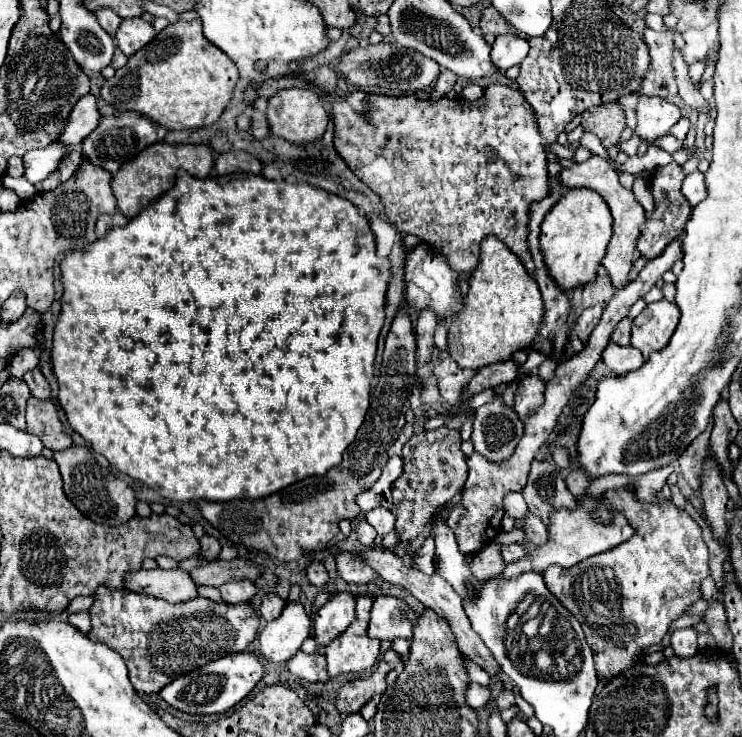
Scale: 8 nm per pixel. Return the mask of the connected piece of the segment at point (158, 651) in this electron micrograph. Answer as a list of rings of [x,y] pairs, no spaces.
[[[98,588],[90,608],[92,630],[88,636],[94,642],[104,642],[124,658],[130,682],[140,694],[160,692],[174,678],[192,672],[228,652],[244,652],[254,642],[260,620],[252,604],[228,604],[208,598],[192,598],[170,604],[160,598],[146,598],[128,590]]]

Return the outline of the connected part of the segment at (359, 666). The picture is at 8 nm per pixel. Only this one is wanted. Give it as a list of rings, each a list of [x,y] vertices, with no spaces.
[[[358,596],[354,622],[324,648],[330,676],[342,672],[362,672],[374,666],[380,654],[380,642],[366,634],[370,606],[372,600],[368,596]]]

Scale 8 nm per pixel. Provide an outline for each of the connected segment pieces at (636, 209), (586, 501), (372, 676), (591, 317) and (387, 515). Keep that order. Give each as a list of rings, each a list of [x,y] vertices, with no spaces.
[[[592,154],[584,164],[574,164],[572,168],[564,168],[560,178],[562,186],[566,188],[578,188],[578,186],[586,186],[586,188],[592,188],[596,192],[602,194],[602,198],[606,200],[606,204],[610,206],[612,210],[612,216],[614,216],[614,234],[612,234],[612,240],[608,244],[608,252],[606,252],[606,258],[602,260],[604,268],[608,270],[608,276],[612,280],[612,286],[614,288],[624,288],[630,280],[628,280],[628,274],[632,270],[632,264],[634,264],[634,250],[636,250],[636,240],[644,228],[644,208],[638,204],[638,200],[634,198],[632,190],[626,190],[620,180],[618,180],[618,172],[600,156]]]
[[[582,494],[576,500],[576,508],[574,510],[568,510],[568,508],[554,510],[554,514],[550,518],[548,544],[536,548],[532,554],[526,554],[522,560],[518,560],[514,564],[508,564],[502,576],[510,578],[510,576],[518,576],[518,574],[522,574],[526,570],[544,572],[552,564],[560,564],[562,568],[570,568],[570,566],[574,566],[574,564],[578,564],[578,562],[582,562],[582,560],[586,560],[590,556],[596,556],[596,554],[602,554],[606,550],[616,548],[620,542],[626,542],[630,538],[630,534],[634,534],[634,528],[630,526],[626,516],[606,502],[606,508],[612,512],[612,518],[608,522],[604,522],[604,520],[598,522],[598,518],[592,516],[592,512],[594,512],[594,508],[598,504],[600,504],[600,498],[592,498],[592,496]]]
[[[388,650],[380,664],[376,666],[374,672],[370,672],[368,676],[356,678],[352,682],[348,682],[346,686],[342,686],[334,698],[336,710],[340,714],[356,714],[362,710],[362,706],[374,696],[374,694],[382,694],[386,690],[386,674],[398,664],[402,662],[400,656],[394,650]]]
[[[590,306],[590,308],[586,308],[582,314],[580,314],[580,318],[578,318],[578,322],[574,324],[574,334],[580,338],[580,340],[588,340],[590,338],[590,334],[592,334],[592,330],[594,330],[594,326],[598,324],[598,318],[602,316],[602,306]]]
[[[374,508],[374,510],[370,510],[370,512],[366,512],[366,520],[376,528],[376,532],[380,534],[380,536],[384,536],[384,534],[388,534],[388,532],[392,532],[394,530],[394,514],[390,512],[390,510],[386,510],[386,508]]]

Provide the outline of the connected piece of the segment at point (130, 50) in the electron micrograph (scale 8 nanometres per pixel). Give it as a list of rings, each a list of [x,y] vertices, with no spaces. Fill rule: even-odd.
[[[142,18],[122,20],[116,34],[116,44],[126,56],[132,56],[142,46],[146,46],[154,36],[156,36],[156,30],[152,28],[150,22],[144,22]]]

